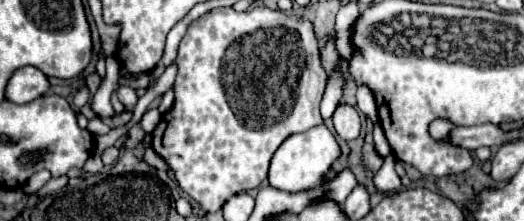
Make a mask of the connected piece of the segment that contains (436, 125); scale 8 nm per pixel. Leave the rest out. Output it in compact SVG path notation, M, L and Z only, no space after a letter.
M436 118L432 124L429 125L429 133L432 138L436 140L442 140L450 130L452 130L452 122L450 120L444 120L444 118Z

